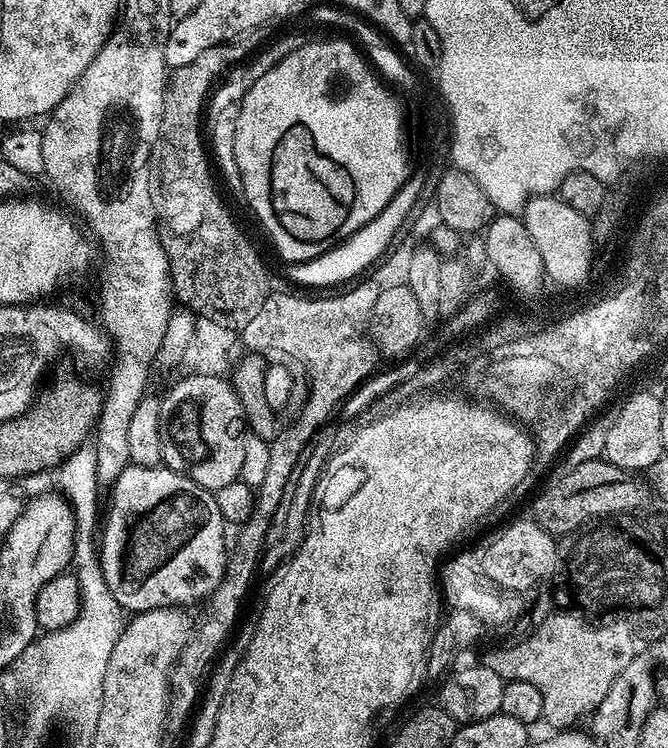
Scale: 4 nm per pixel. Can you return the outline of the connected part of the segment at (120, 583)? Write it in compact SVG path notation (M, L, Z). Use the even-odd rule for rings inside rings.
M129 463L128 467L122 470L122 474L118 474L118 478L110 486L110 492L112 492L112 501L108 504L108 513L106 511L103 513L102 527L98 532L99 558L106 586L110 586L110 594L114 594L114 598L118 598L120 607L124 609L125 613L135 614L146 610L154 610L155 608L188 606L184 604L192 604L195 600L200 599L200 601L203 601L211 596L212 591L224 579L224 566L226 563L226 552L224 556L224 528L226 529L226 522L218 510L215 495L209 489L198 486L190 478L186 478L180 472L175 472L174 469L167 466L147 468L134 463Z

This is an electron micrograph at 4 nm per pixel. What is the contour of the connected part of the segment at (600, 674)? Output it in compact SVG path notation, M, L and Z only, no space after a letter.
M556 612L540 624L533 636L512 644L509 648L500 648L486 657L486 663L494 674L507 682L530 682L538 686L544 706L543 719L548 720L549 729L568 730L580 719L591 717L592 713L622 674L626 666L638 655L638 638L628 636L627 628L588 628L580 624L583 615L576 612Z

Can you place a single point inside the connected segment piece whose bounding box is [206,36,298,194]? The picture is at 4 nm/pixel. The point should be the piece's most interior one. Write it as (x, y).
(224, 104)

